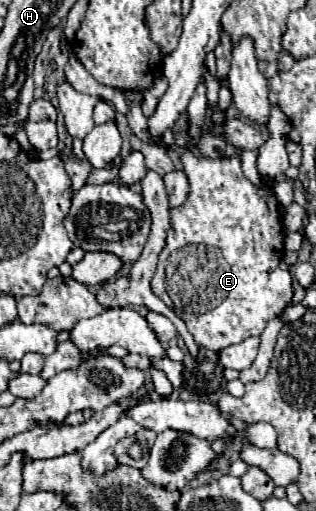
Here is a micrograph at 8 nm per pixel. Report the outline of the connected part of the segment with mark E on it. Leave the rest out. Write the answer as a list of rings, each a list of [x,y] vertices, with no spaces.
[[[127,99],[127,105],[127,121],[133,135],[149,145],[177,151],[191,185],[187,201],[171,209],[173,231],[159,255],[151,289],[185,321],[195,343],[203,349],[217,353],[247,337],[261,335],[267,323],[279,315],[293,297],[291,274],[279,267],[285,231],[273,183],[267,187],[253,185],[241,171],[239,149],[231,159],[201,159],[175,143],[167,145],[163,139],[151,139],[141,105],[131,99]]]

